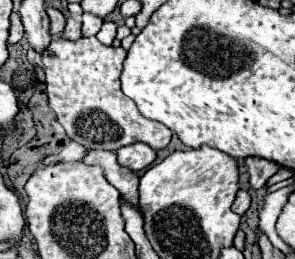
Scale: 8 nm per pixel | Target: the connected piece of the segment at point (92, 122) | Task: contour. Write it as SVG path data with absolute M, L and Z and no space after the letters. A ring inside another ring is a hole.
M61 35L55 37L43 53L49 107L65 133L87 149L117 151L129 143L141 141L159 151L169 145L171 131L165 125L143 117L135 101L121 91L119 75L125 57L127 51L123 47L107 47L99 43L97 37L83 37L77 41L69 41Z

